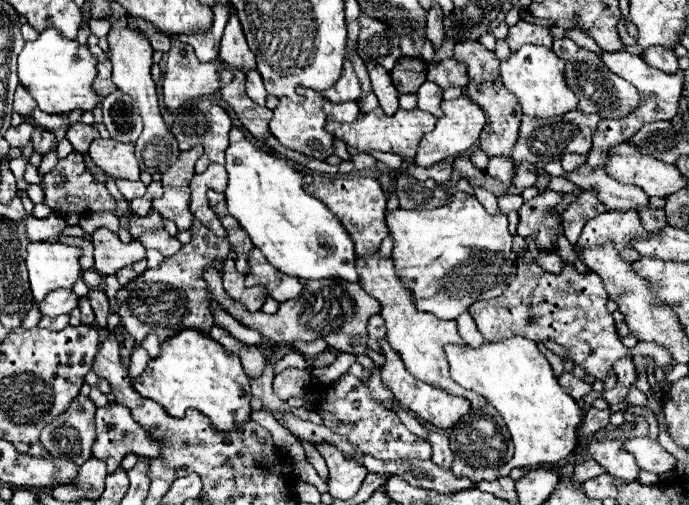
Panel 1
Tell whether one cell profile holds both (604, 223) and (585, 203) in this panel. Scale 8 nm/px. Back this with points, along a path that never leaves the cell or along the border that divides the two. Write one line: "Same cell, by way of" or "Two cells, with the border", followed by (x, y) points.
Two cells, with the border (577, 244), (584, 226), (591, 219), (598, 216), (598, 214), (606, 212)

